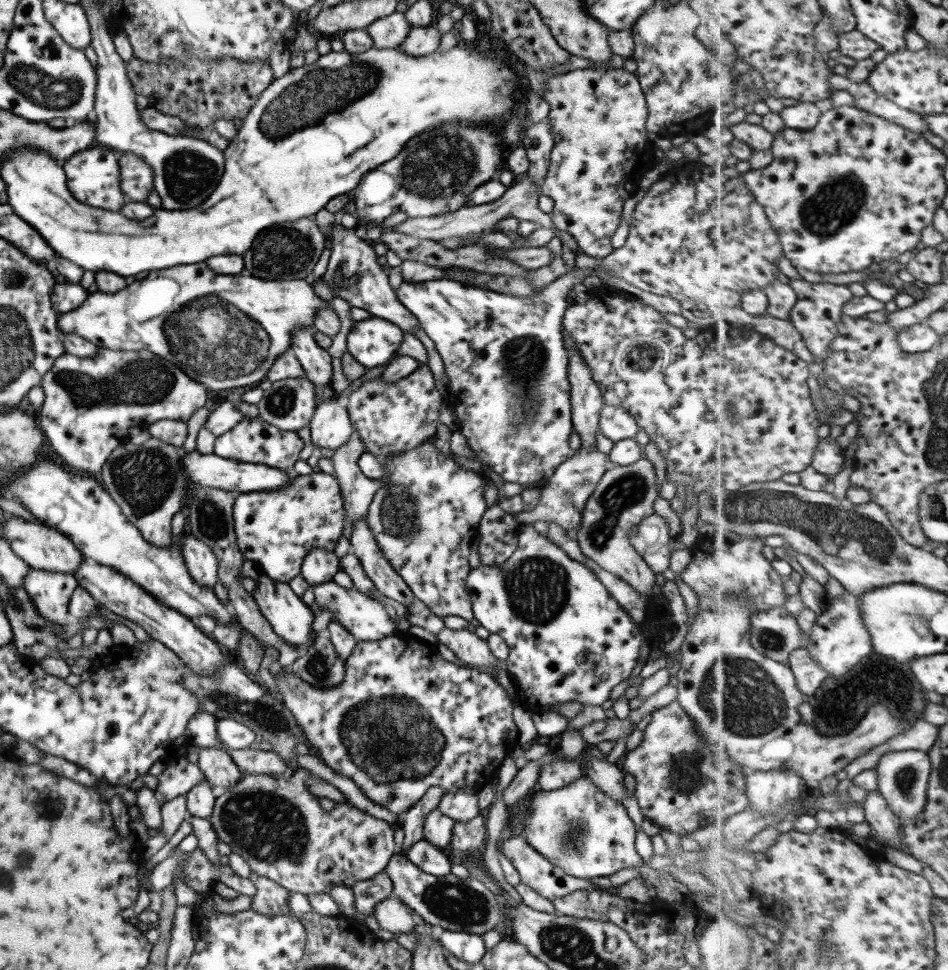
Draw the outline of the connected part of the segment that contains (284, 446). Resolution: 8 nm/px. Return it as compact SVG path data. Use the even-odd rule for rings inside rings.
M258 415L251 417L244 416L232 430L215 437L214 455L227 460L248 462L251 464L264 464L268 467L280 469L296 478L298 475L293 472L296 461L299 460L300 450L304 448L304 441L297 432L288 432L276 428L276 425L268 424Z

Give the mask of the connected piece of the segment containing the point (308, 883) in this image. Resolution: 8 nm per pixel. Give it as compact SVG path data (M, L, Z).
M244 773L243 777L232 788L229 788L220 797L215 798L213 813L208 820L215 828L216 834L221 842L226 842L234 854L240 854L244 860L250 865L252 871L260 876L265 876L274 882L280 884L281 887L286 887L289 892L299 892L304 895L328 893L334 885L344 885L351 888L353 884L361 880L368 880L375 874L385 870L387 862L392 858L393 854L400 851L394 843L394 826L382 819L375 818L360 811L354 805L347 802L338 802L334 810L322 810L316 797L308 790L306 784L304 786L296 786L290 777L282 774L248 774Z

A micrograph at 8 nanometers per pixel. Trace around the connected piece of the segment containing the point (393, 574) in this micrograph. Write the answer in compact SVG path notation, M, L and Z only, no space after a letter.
M366 518L358 519L354 523L350 542L350 552L360 560L364 572L370 577L378 591L384 597L391 598L409 609L416 598L404 579L386 560L383 550L376 543L376 536L372 535L368 527Z

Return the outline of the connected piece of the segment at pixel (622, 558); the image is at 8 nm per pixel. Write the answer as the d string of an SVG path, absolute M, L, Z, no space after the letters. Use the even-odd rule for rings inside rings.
M640 458L632 465L616 465L602 476L594 493L588 499L574 539L578 542L582 554L594 560L604 570L628 582L636 592L647 598L650 608L654 599L651 593L652 586L656 582L656 573L633 547L630 536L644 518L655 513L654 502L658 496L660 491L652 462Z

